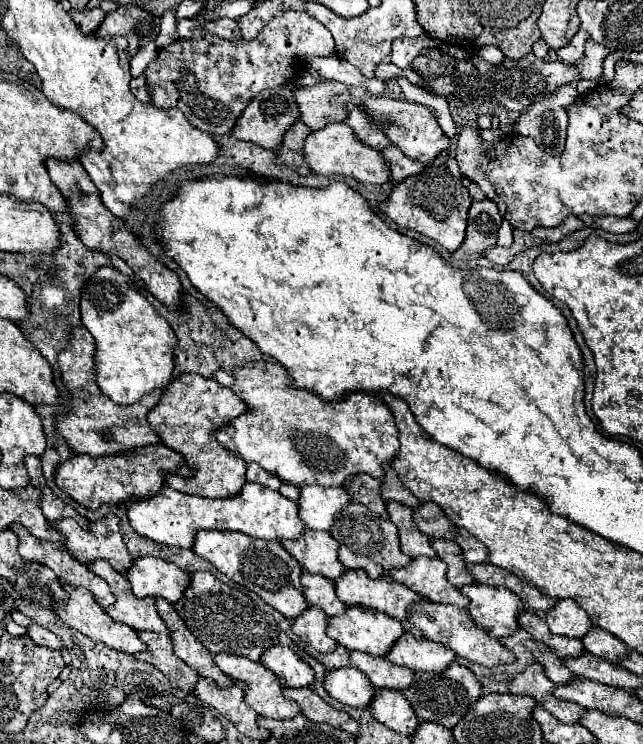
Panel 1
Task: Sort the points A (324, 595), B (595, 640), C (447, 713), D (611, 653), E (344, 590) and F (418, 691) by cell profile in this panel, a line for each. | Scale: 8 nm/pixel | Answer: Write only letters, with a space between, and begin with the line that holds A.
A
B D
C F
E

